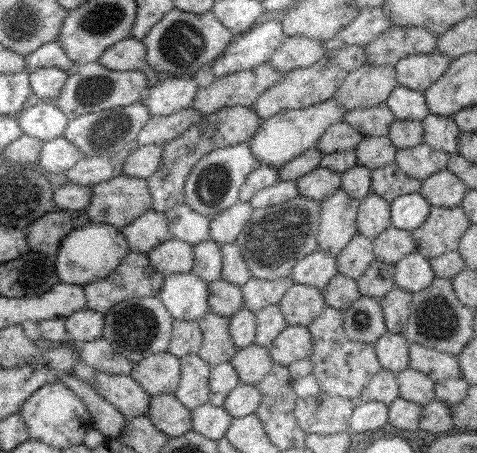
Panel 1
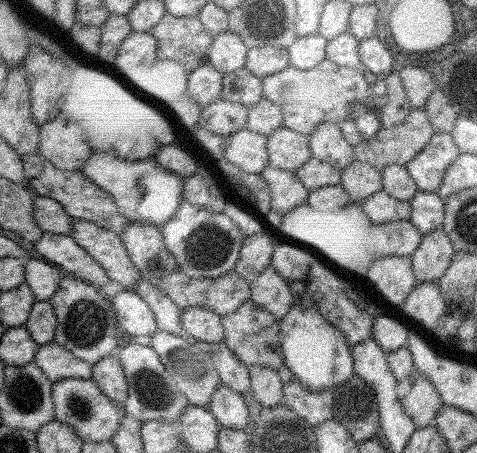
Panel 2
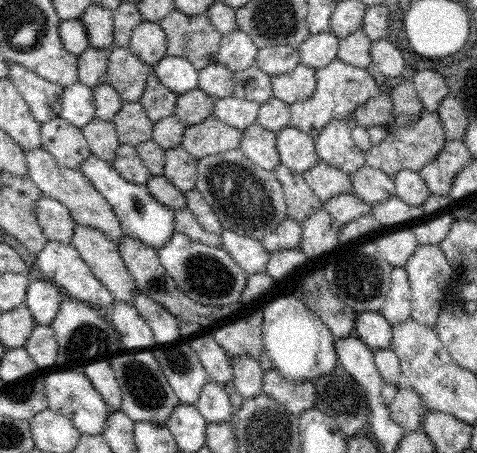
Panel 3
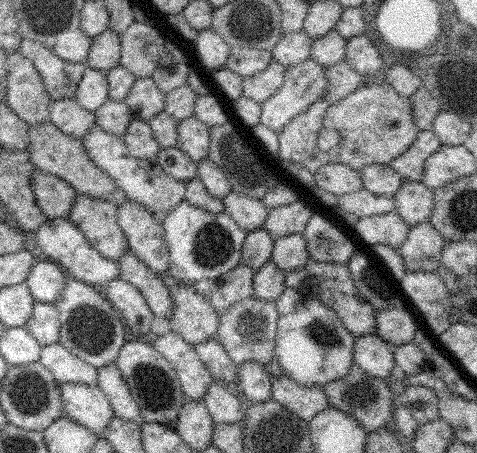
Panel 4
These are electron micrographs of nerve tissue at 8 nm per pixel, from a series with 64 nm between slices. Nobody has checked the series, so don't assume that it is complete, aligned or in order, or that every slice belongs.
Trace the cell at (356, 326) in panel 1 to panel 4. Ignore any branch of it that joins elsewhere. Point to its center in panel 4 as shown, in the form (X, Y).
(271, 81)

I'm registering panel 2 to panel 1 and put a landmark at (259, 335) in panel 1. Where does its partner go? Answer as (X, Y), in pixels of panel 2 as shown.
(331, 182)

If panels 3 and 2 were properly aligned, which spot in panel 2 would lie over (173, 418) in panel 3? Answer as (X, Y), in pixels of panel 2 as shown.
(182, 415)

